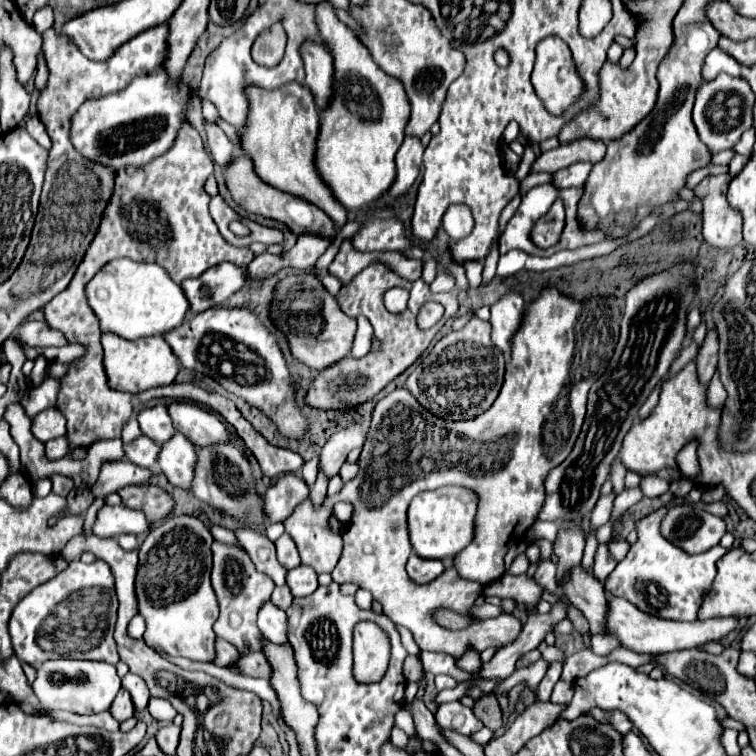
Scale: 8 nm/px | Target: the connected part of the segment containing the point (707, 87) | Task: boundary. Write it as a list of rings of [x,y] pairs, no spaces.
[[[720,73],[714,81],[702,83],[698,87],[692,121],[702,143],[710,147],[710,153],[732,149],[738,143],[740,135],[752,127],[752,105],[754,105],[754,93],[744,79]]]

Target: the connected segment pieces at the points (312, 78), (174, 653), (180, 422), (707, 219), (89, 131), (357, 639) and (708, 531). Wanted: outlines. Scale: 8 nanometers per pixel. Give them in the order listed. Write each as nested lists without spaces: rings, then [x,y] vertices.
[[[302,43],[302,61],[304,61],[304,71],[306,71],[306,85],[316,97],[316,105],[326,107],[332,95],[332,57],[330,53],[320,43]]]
[[[190,515],[168,517],[162,525],[154,527],[140,547],[140,563],[136,573],[136,599],[138,613],[146,621],[144,641],[152,649],[160,649],[170,657],[186,657],[194,661],[212,661],[214,659],[214,631],[212,625],[218,619],[218,603],[214,589],[210,585],[210,567],[212,567],[212,545],[214,537],[208,527]]]
[[[172,401],[168,405],[174,429],[186,435],[194,445],[214,445],[228,441],[228,431],[216,413],[192,401]]]
[[[729,173],[708,175],[694,187],[694,195],[702,199],[704,239],[718,249],[728,249],[742,241],[742,217],[730,209],[727,200],[730,179]]]
[[[164,71],[136,77],[118,95],[86,101],[72,119],[70,143],[86,159],[104,167],[142,167],[154,157],[166,153],[180,129],[182,113],[186,113],[188,91],[182,81],[168,85]]]
[[[368,621],[354,627],[353,674],[360,683],[380,681],[390,659],[390,643],[386,635]]]
[[[682,505],[668,509],[660,531],[664,539],[670,539],[670,543],[682,551],[694,555],[718,545],[720,537],[726,533],[726,523],[704,509]]]

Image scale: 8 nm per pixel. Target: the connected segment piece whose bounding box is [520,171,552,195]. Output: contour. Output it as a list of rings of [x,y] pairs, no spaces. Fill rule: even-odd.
[[[540,171],[528,173],[528,177],[520,183],[520,195],[526,195],[530,189],[534,189],[534,187],[538,187],[538,185],[544,185],[544,183],[552,185],[552,183],[550,183],[550,175],[552,175],[552,173],[540,173]]]

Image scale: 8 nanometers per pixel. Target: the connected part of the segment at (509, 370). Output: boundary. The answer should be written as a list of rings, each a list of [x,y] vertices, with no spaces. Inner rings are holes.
[[[548,287],[548,289],[544,289],[542,293],[540,293],[540,297],[528,307],[528,311],[526,311],[526,315],[524,315],[524,321],[522,321],[522,327],[516,331],[516,335],[514,335],[514,339],[512,339],[512,359],[510,359],[510,363],[506,365],[506,375],[504,375],[504,383],[502,383],[502,389],[500,389],[500,395],[498,395],[498,399],[494,401],[494,405],[486,411],[486,413],[482,413],[482,415],[478,415],[476,419],[470,419],[470,421],[444,421],[444,419],[438,419],[438,417],[434,417],[430,411],[426,411],[406,389],[396,389],[396,391],[392,391],[390,395],[386,395],[382,401],[378,401],[378,405],[376,405],[376,409],[374,409],[374,413],[372,413],[372,423],[370,423],[370,431],[368,431],[368,435],[366,435],[366,443],[364,443],[364,447],[362,447],[362,453],[360,453],[360,459],[358,459],[358,465],[360,465],[360,471],[358,471],[358,475],[354,477],[354,479],[350,479],[348,483],[344,483],[344,487],[340,489],[340,493],[338,495],[334,495],[334,497],[326,497],[324,499],[324,503],[322,503],[322,507],[320,509],[314,509],[312,507],[312,503],[310,503],[310,499],[306,499],[302,505],[298,505],[296,509],[294,509],[294,513],[284,521],[284,527],[286,527],[286,533],[288,535],[292,535],[292,539],[296,544],[296,547],[298,547],[298,553],[300,553],[300,559],[302,559],[302,563],[304,565],[308,565],[308,567],[312,567],[316,573],[332,573],[332,579],[338,583],[338,585],[342,585],[342,583],[356,583],[360,589],[366,589],[366,591],[370,591],[372,593],[372,597],[382,605],[382,609],[384,609],[384,615],[388,615],[390,619],[394,619],[394,623],[398,623],[398,625],[404,625],[404,627],[408,627],[410,631],[412,631],[412,635],[414,635],[414,641],[418,643],[418,647],[422,649],[422,651],[432,651],[432,653],[446,653],[446,655],[452,655],[454,659],[460,659],[466,651],[470,651],[470,649],[474,649],[474,651],[478,651],[478,653],[482,653],[484,649],[488,649],[488,647],[506,647],[506,643],[512,643],[516,637],[518,637],[518,633],[520,633],[521,630],[521,623],[519,619],[517,619],[514,615],[512,614],[501,614],[498,615],[498,617],[494,617],[494,619],[488,619],[488,621],[478,621],[478,619],[474,619],[472,621],[472,617],[470,615],[462,615],[462,613],[468,613],[468,609],[474,605],[475,600],[482,595],[483,593],[483,586],[482,585],[490,585],[494,579],[500,579],[502,575],[504,575],[504,571],[506,571],[506,567],[504,567],[504,555],[506,555],[506,551],[510,549],[510,545],[512,543],[518,543],[522,537],[524,537],[524,533],[528,531],[528,527],[532,527],[532,523],[536,521],[536,515],[538,515],[538,511],[540,511],[540,507],[542,507],[542,503],[544,503],[544,479],[546,479],[546,475],[554,469],[554,467],[558,467],[568,455],[570,455],[570,451],[572,451],[572,447],[574,447],[574,443],[576,443],[576,437],[578,437],[578,431],[580,431],[580,427],[582,427],[582,421],[584,421],[584,413],[586,413],[586,395],[588,395],[588,389],[592,387],[592,383],[596,381],[596,373],[598,373],[598,377],[602,375],[602,369],[606,371],[606,367],[608,367],[608,361],[610,361],[610,357],[612,357],[612,353],[614,353],[614,347],[616,347],[616,341],[618,341],[618,333],[620,333],[620,319],[622,319],[622,315],[620,315],[620,307],[618,307],[618,301],[614,299],[614,297],[606,297],[606,299],[602,299],[602,297],[594,297],[594,299],[586,299],[586,301],[582,301],[582,303],[578,303],[578,301],[572,301],[572,299],[568,299],[568,297],[564,297],[560,291],[556,291],[554,287]],[[474,443],[494,443],[490,449],[488,449],[488,453],[480,459],[480,463],[478,465],[474,465]],[[442,485],[462,485],[462,487],[466,487],[466,489],[470,489],[470,491],[474,491],[476,495],[478,495],[478,513],[476,513],[476,519],[474,519],[474,539],[472,539],[472,543],[462,551],[462,553],[458,553],[456,557],[454,557],[454,567],[452,565],[448,565],[446,567],[446,571],[444,571],[444,575],[440,575],[438,579],[434,579],[434,581],[430,581],[430,583],[426,583],[423,585],[416,585],[416,583],[412,583],[410,581],[410,577],[408,577],[408,574],[405,570],[405,565],[408,561],[408,557],[410,557],[410,553],[412,553],[412,547],[410,547],[410,540],[409,540],[409,532],[408,532],[408,527],[407,527],[407,512],[406,509],[408,509],[408,505],[410,505],[410,501],[412,501],[412,497],[416,497],[418,493],[422,493],[422,491],[428,491],[428,489],[438,489],[438,487],[442,487]],[[336,501],[346,501],[346,503],[350,503],[352,507],[354,507],[354,513],[352,513],[352,519],[350,519],[350,523],[348,523],[348,527],[346,527],[346,531],[344,531],[344,549],[342,549],[342,537],[338,537],[338,535],[332,535],[330,533],[330,527],[328,527],[328,517],[325,517],[325,515],[329,514],[329,503],[336,503]],[[436,607],[448,607],[448,609],[454,609],[454,611],[458,611],[458,613],[452,611],[452,610],[436,610],[433,614],[433,617],[435,621],[439,624],[436,625],[432,619],[430,619],[430,615],[432,615],[432,611],[436,609]]]

